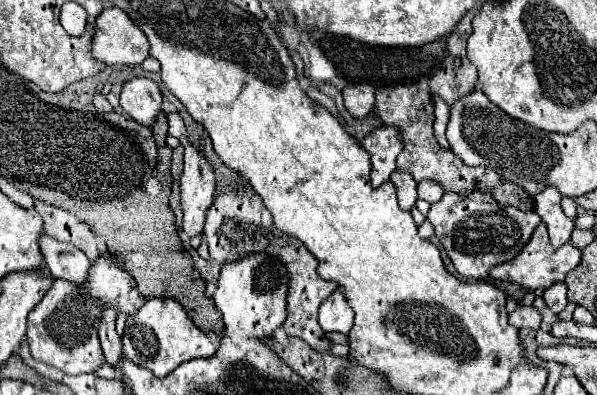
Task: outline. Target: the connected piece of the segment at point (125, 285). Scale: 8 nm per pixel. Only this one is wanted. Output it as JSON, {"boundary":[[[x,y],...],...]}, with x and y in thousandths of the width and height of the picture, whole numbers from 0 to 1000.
{"boundary":[[[171,641],[171,651],[157,656],[147,681],[147,701],[141,716],[127,722],[111,706],[94,706],[74,757],[50,787],[47,803],[47,868],[50,894],[60,914],[80,919],[111,949],[157,944],[174,919],[171,873],[164,858],[164,823],[171,803],[174,772],[191,777],[198,792],[224,797],[231,782],[218,767],[218,737],[228,732],[228,711],[208,681],[194,671],[184,641]]]}

